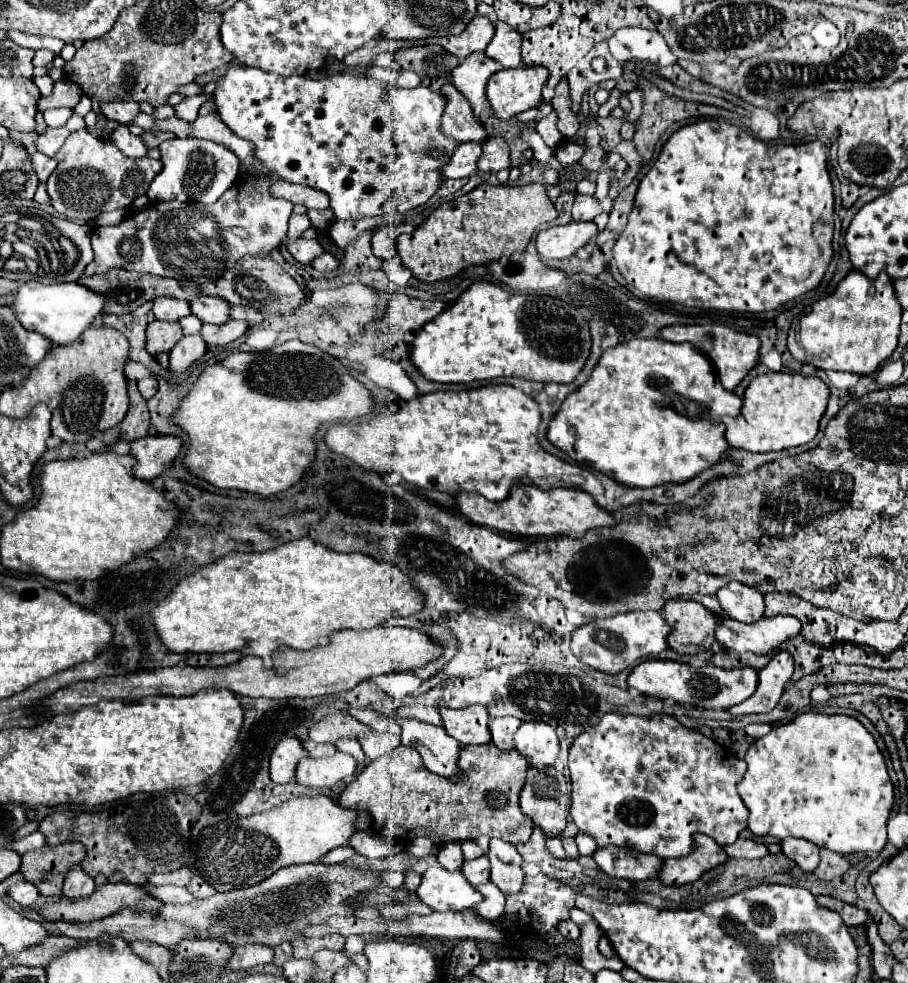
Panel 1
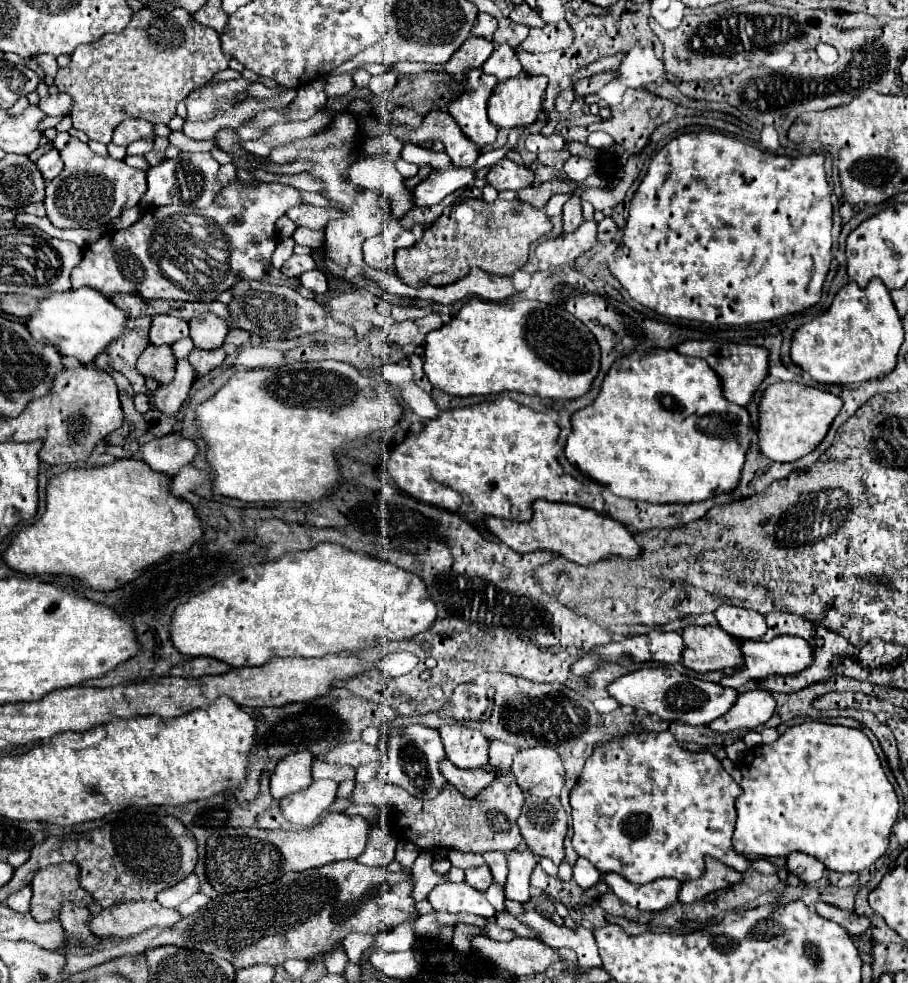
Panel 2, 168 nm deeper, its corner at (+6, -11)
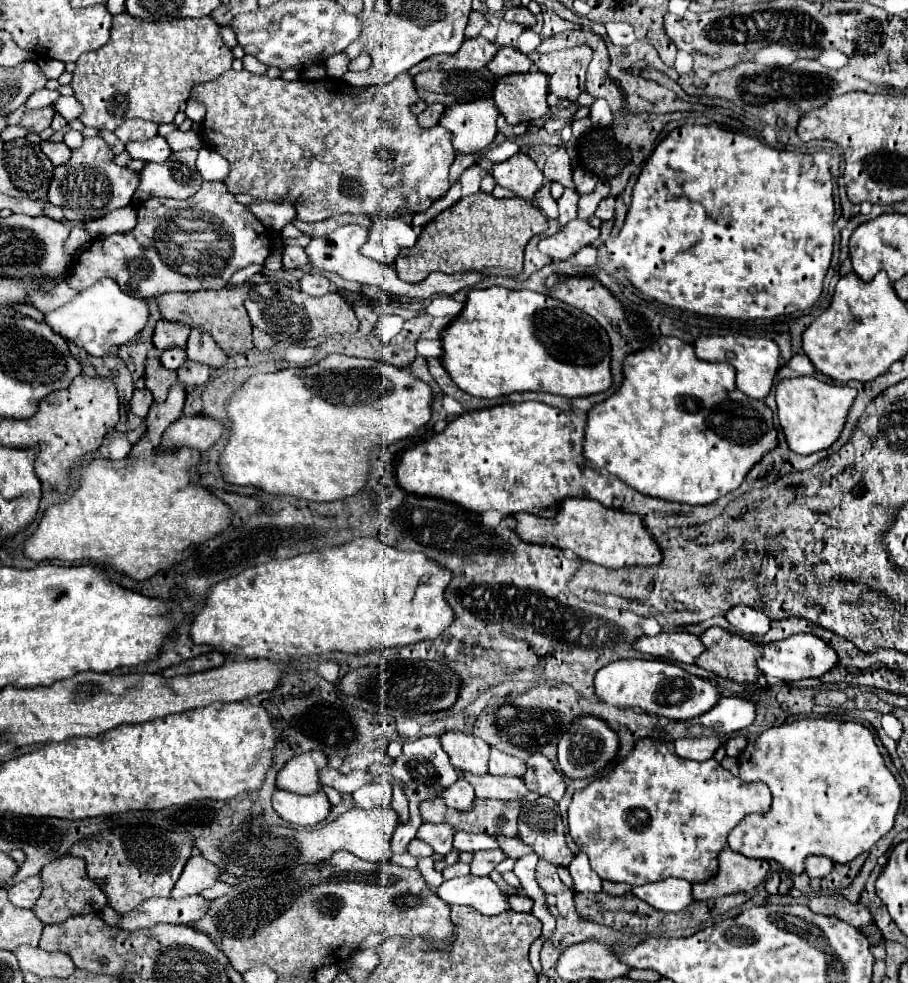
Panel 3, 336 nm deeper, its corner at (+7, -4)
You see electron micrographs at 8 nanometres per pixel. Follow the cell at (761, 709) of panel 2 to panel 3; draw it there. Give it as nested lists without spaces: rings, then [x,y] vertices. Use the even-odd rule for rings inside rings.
[[[720,697],[720,701],[704,715],[700,723],[718,733],[734,733],[752,725],[756,717],[756,705],[740,697]]]

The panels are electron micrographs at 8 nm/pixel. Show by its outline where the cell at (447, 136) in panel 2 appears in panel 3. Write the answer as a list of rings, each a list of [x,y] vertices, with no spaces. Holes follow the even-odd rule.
[[[458,153],[458,155],[456,155],[456,161],[454,161],[452,167],[450,167],[450,181],[456,183],[456,181],[460,179],[460,175],[462,175],[468,167],[472,167],[472,165],[474,165],[474,157],[464,157],[462,153]]]

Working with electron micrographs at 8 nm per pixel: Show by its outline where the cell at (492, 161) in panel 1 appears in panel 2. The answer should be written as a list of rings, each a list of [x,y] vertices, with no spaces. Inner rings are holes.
[[[503,158],[489,168],[485,178],[487,184],[491,184],[497,190],[519,190],[531,186],[533,172],[527,166],[517,166],[511,160]]]

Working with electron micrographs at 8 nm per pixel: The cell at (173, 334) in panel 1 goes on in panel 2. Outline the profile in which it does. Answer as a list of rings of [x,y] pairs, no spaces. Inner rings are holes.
[[[149,344],[137,358],[137,370],[143,376],[155,378],[159,384],[167,384],[175,376],[175,356],[171,346]]]

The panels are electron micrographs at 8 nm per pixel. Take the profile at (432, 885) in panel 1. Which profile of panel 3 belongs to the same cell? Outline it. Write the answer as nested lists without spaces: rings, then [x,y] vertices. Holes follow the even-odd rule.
[[[458,877],[444,881],[436,889],[438,897],[448,905],[470,905],[484,915],[498,915],[510,909],[508,893],[504,893],[490,877]]]

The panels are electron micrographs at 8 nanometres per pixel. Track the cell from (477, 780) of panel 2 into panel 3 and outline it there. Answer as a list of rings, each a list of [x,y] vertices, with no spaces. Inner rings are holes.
[[[488,773],[484,777],[466,777],[466,781],[474,787],[476,797],[482,797],[482,799],[526,801],[530,793],[524,781],[518,777],[494,777]]]

